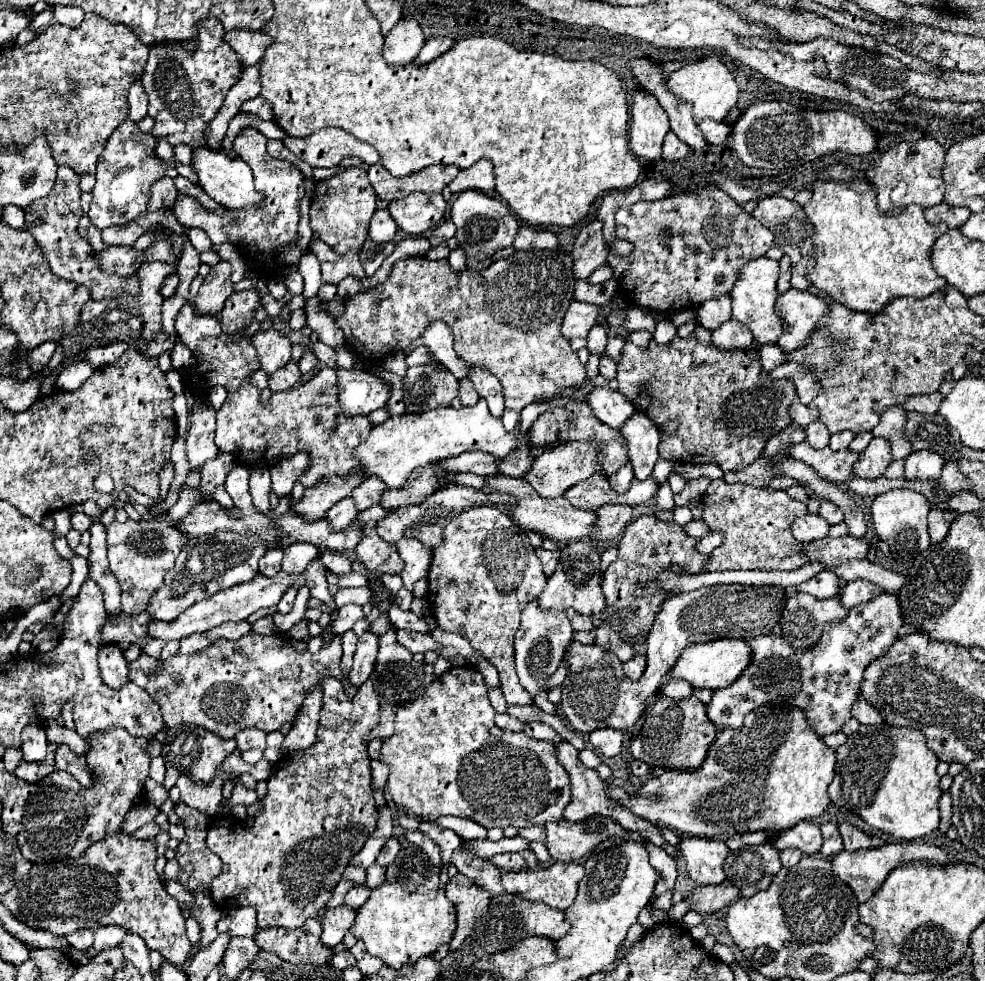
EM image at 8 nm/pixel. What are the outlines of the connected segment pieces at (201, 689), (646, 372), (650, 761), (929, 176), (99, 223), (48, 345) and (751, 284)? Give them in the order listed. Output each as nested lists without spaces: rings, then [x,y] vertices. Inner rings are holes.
[[[248,632],[236,642],[216,640],[200,654],[184,656],[178,652],[170,656],[162,664],[162,670],[148,676],[148,684],[144,688],[160,704],[168,728],[178,724],[196,724],[220,738],[234,738],[234,734],[244,728],[272,732],[286,722],[294,722],[304,698],[318,684],[320,674],[338,678],[350,698],[356,694],[356,688],[348,684],[348,674],[340,670],[340,656],[340,636],[316,654],[300,654],[284,634],[260,636],[256,632]]]
[[[674,336],[670,344],[650,340],[646,348],[638,348],[632,340],[626,340],[618,362],[618,390],[640,414],[656,422],[658,428],[668,420],[680,422],[676,434],[662,436],[662,444],[658,446],[662,458],[690,464],[718,464],[724,472],[738,472],[760,456],[772,432],[776,434],[792,424],[788,408],[796,400],[796,386],[790,380],[768,380],[768,372],[760,368],[760,356],[756,352],[756,348],[722,352],[712,348],[712,344],[702,344],[696,336]]]
[[[660,696],[646,712],[640,734],[632,740],[632,756],[646,762],[650,768],[660,766],[666,770],[696,770],[704,762],[704,756],[708,754],[708,748],[716,736],[718,732],[712,728],[712,722],[708,722],[706,716],[706,704],[696,696],[690,696],[688,700]]]
[[[920,138],[914,142],[900,142],[886,150],[874,164],[872,184],[878,192],[878,208],[882,212],[890,212],[896,206],[920,204],[920,206],[936,206],[944,200],[944,148],[934,138]]]
[[[126,118],[124,124],[120,124],[120,128],[112,132],[98,160],[96,186],[92,190],[94,198],[88,212],[88,218],[96,228],[104,230],[108,226],[128,224],[146,210],[150,200],[150,188],[166,170],[164,160],[150,154],[154,148],[156,148],[156,140],[150,134],[140,132],[138,124],[132,122],[130,118]]]
[[[44,342],[44,344],[40,344],[38,348],[26,352],[26,356],[30,358],[30,366],[32,366],[32,370],[38,372],[38,370],[42,370],[44,366],[48,366],[48,362],[50,362],[54,350],[56,350],[56,344],[52,344],[52,342]]]
[[[766,256],[748,262],[742,268],[740,278],[736,280],[730,296],[732,296],[732,318],[740,320],[742,324],[750,326],[752,334],[754,334],[754,342],[756,344],[768,344],[768,342],[778,342],[778,338],[782,336],[782,318],[776,312],[776,280],[778,280],[778,262],[770,260]]]

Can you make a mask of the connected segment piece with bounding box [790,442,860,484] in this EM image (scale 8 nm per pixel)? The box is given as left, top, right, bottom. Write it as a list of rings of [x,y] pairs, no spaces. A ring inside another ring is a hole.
[[[800,442],[790,446],[790,456],[800,460],[820,472],[826,480],[834,484],[844,484],[846,480],[854,478],[854,462],[860,458],[854,450],[832,450],[832,448],[812,448],[808,442]]]

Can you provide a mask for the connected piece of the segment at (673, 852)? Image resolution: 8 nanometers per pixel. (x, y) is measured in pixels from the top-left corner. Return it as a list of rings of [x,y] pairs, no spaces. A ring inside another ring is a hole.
[[[564,742],[564,744],[558,746],[558,760],[560,760],[560,764],[568,770],[568,774],[572,776],[572,802],[570,802],[570,806],[564,810],[564,818],[566,818],[566,820],[576,822],[576,820],[584,820],[586,816],[592,816],[592,814],[608,816],[608,818],[616,820],[620,826],[624,826],[626,830],[630,830],[632,834],[636,832],[636,834],[640,834],[644,840],[648,840],[648,842],[652,842],[654,846],[666,850],[668,856],[672,856],[672,858],[678,856],[678,848],[672,846],[672,844],[668,844],[668,842],[664,840],[662,830],[660,830],[658,826],[654,826],[654,824],[648,822],[648,820],[640,820],[640,816],[628,812],[628,808],[624,808],[622,804],[616,804],[616,800],[612,800],[612,796],[608,794],[608,786],[610,786],[610,784],[608,784],[604,778],[600,778],[596,770],[590,770],[590,768],[586,768],[586,766],[580,762],[578,750],[576,750],[572,744]]]

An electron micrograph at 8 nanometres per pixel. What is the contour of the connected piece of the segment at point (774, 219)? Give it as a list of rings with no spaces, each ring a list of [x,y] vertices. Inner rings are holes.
[[[766,196],[762,200],[758,200],[758,206],[754,208],[752,216],[762,222],[774,236],[776,240],[782,240],[780,248],[784,254],[790,256],[792,260],[792,288],[798,288],[798,290],[808,290],[810,288],[810,282],[806,278],[806,272],[810,270],[812,266],[812,252],[814,252],[814,244],[812,244],[812,222],[808,220],[804,208],[788,198],[782,198],[782,196]]]

